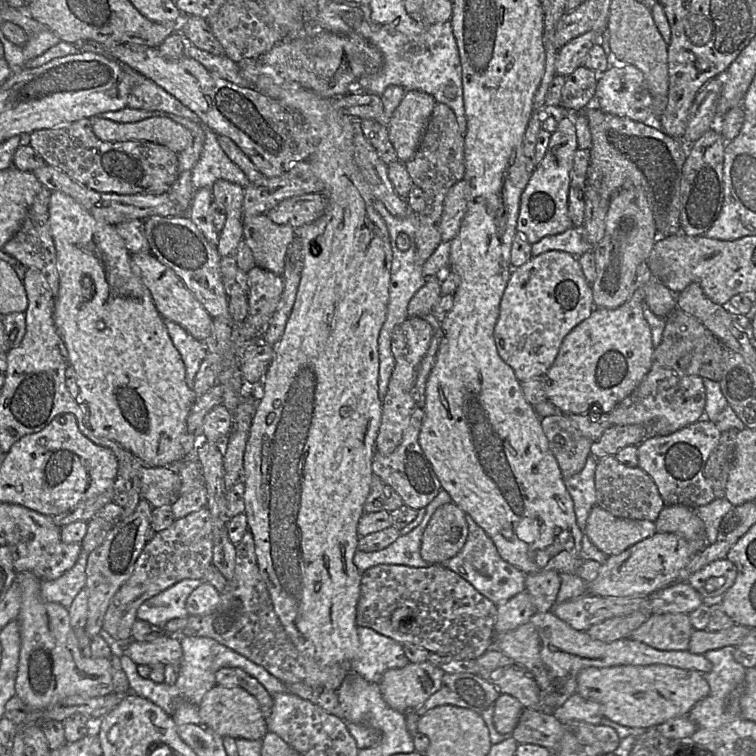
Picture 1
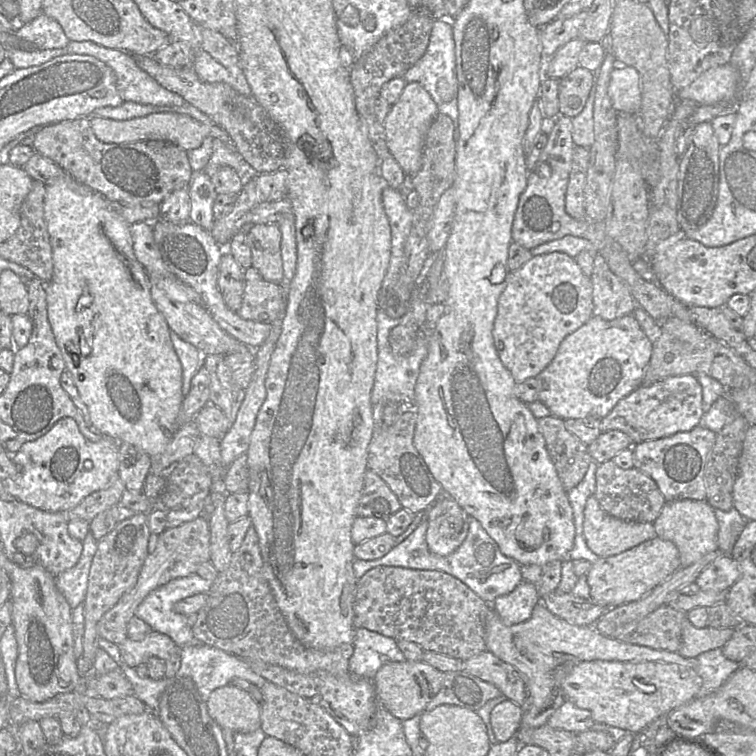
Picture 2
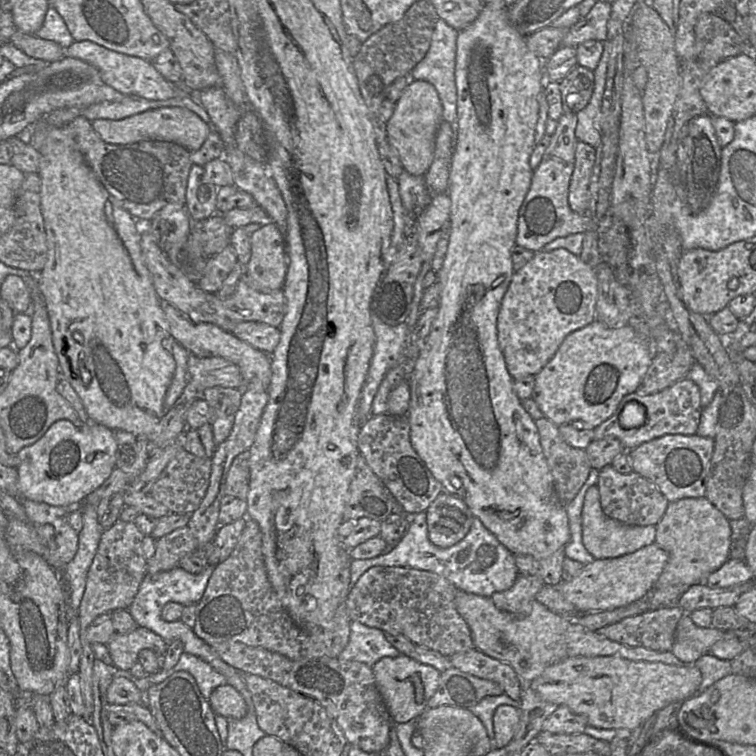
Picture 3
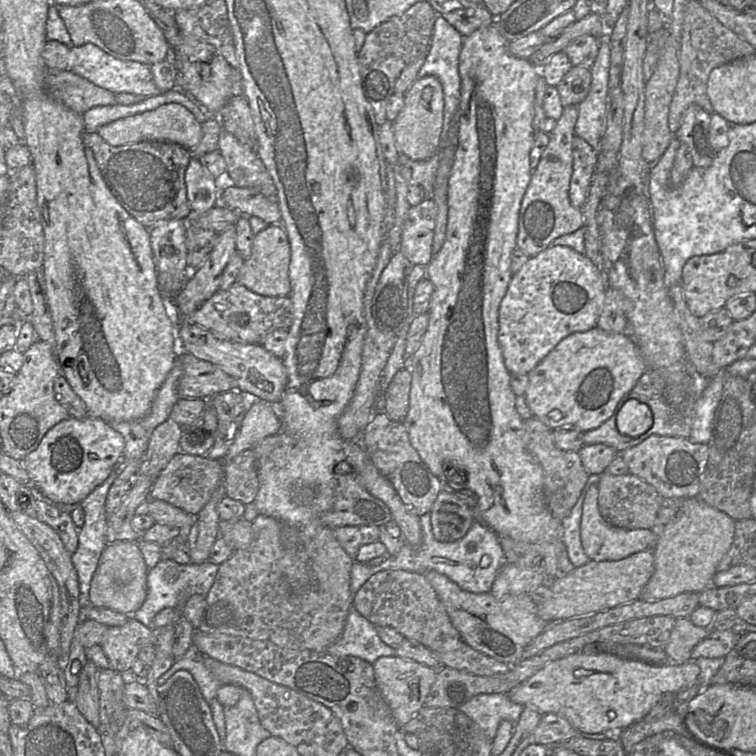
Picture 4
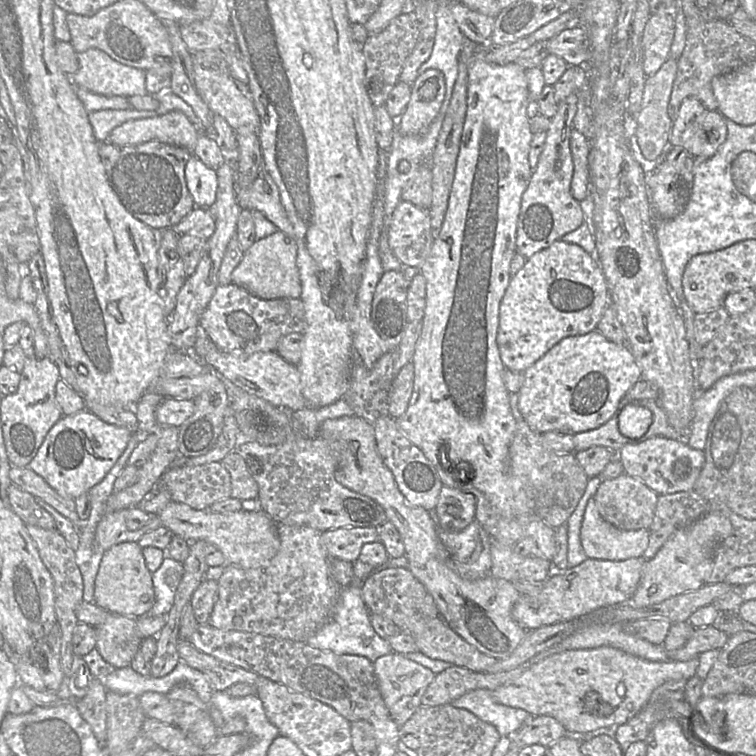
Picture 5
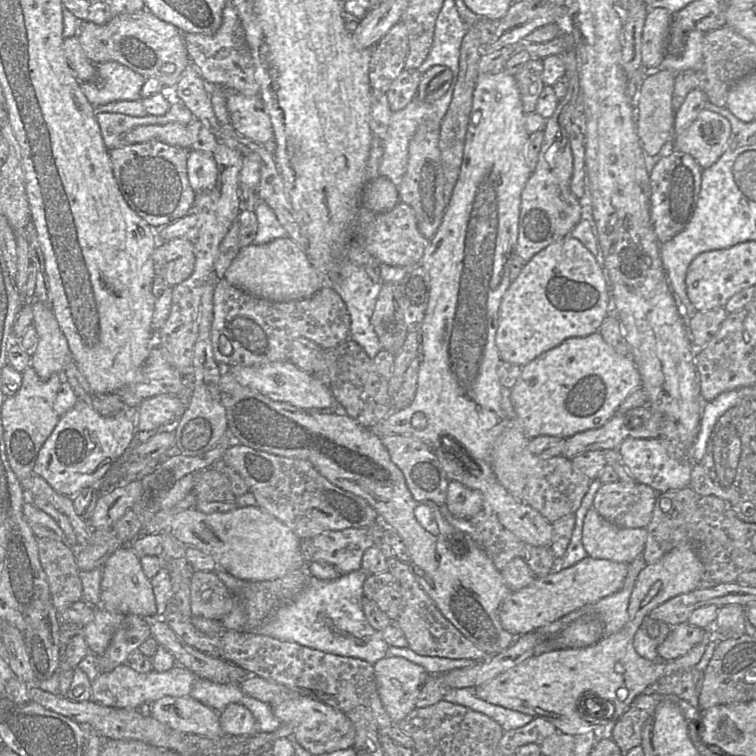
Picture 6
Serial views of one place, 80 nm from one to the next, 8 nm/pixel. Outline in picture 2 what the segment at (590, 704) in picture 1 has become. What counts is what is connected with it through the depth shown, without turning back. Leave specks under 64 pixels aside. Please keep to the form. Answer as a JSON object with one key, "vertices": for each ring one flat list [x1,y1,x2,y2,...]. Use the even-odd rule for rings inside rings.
{"vertices":[[566,700,547,720,552,728,579,733,591,729,595,721,591,713]]}

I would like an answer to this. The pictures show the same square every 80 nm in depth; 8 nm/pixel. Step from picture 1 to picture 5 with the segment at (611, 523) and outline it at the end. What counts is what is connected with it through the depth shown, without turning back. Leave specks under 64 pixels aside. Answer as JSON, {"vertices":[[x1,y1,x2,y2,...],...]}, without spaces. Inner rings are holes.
{"vertices":[[594,497,590,498,580,529,580,541,591,559,621,561,640,558,649,542,649,530,623,530,602,518]]}

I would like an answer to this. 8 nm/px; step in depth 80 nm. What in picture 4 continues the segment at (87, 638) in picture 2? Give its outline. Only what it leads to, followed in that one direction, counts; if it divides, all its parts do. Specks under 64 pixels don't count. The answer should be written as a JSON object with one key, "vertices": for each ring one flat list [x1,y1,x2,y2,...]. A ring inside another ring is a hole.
{"vertices":[[88,659,80,674,75,695,79,711,96,729,100,723,98,673,97,666]]}

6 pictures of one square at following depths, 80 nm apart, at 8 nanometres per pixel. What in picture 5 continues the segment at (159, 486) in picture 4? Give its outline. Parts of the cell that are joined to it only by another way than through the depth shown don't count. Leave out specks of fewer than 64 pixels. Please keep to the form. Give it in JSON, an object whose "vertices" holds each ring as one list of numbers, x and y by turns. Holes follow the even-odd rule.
{"vertices":[[221,462,171,467,161,476,159,489,167,490,173,502,186,504,195,510,205,510,218,501,231,498,231,479]]}

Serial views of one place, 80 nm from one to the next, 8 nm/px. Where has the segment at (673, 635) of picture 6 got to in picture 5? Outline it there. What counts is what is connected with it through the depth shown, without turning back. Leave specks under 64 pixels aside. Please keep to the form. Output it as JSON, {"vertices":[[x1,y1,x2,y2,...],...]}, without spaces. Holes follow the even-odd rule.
{"vertices":[[713,626,695,628,690,639,682,647,668,652,667,657,669,660,687,661,705,651,720,650,726,644,728,638,729,635]]}

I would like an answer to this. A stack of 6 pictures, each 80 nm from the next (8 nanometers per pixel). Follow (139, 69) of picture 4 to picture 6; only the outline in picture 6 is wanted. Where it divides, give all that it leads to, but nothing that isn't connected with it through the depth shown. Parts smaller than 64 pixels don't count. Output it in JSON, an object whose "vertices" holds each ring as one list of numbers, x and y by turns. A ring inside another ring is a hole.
{"vertices":[[115,61,95,63,95,66,97,83,80,84,83,94,94,107,113,101,142,99,143,75]]}

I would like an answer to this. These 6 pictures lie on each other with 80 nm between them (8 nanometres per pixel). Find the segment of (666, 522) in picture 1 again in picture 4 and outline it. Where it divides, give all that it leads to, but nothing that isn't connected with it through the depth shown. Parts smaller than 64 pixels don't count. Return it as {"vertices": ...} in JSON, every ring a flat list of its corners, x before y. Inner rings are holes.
{"vertices":[[700,497,684,499,674,518,666,525,654,546,654,571,643,587,639,600,653,602,685,592,701,592,711,586,711,580,721,559,730,548,735,531,735,521,725,512,706,504]]}

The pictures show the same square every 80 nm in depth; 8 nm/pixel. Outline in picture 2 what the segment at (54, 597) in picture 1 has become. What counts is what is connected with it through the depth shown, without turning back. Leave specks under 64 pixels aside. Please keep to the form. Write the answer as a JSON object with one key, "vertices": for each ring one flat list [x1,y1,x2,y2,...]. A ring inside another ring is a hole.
{"vertices":[[89,531,84,538,83,551,78,562,55,577,55,585,73,609,83,603,86,596,89,571,98,542]]}

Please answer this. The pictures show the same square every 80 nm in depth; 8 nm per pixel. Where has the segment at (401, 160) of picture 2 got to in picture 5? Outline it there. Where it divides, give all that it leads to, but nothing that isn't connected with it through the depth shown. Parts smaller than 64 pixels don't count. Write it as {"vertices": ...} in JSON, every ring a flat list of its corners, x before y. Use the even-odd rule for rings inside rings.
{"vertices":[[428,69,412,84,409,102,395,121,395,129,404,135,427,131,437,117,445,95,445,78,441,71]]}

